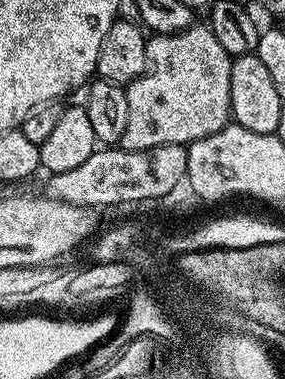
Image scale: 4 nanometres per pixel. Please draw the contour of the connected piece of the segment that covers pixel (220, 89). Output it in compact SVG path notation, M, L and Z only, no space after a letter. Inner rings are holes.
M195 24L178 34L155 34L146 43L146 70L126 86L128 96L128 124L124 128L120 146L124 150L147 150L164 144L186 146L212 136L231 121L230 64L232 55L224 52L220 40L209 25Z

